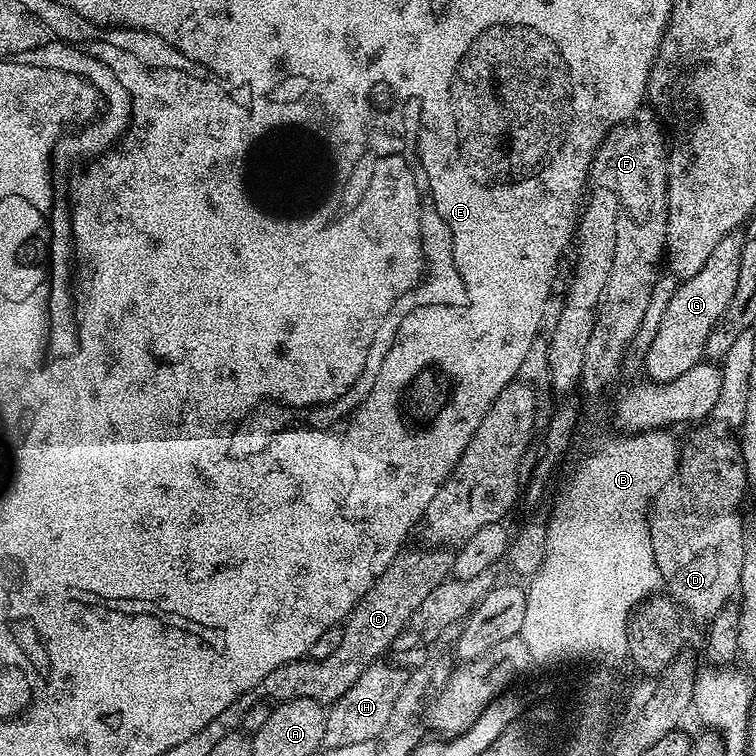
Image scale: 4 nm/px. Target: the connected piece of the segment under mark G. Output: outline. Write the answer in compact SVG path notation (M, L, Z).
M739 231L731 232L718 242L718 246L714 246L710 258L706 258L702 270L698 270L694 278L681 280L675 285L677 288L665 302L664 313L656 324L656 333L644 352L644 372L649 381L667 384L705 359L706 338L710 338L710 330L714 330L722 314L726 314L726 306L730 306L734 290L738 290L743 245L743 235Z

